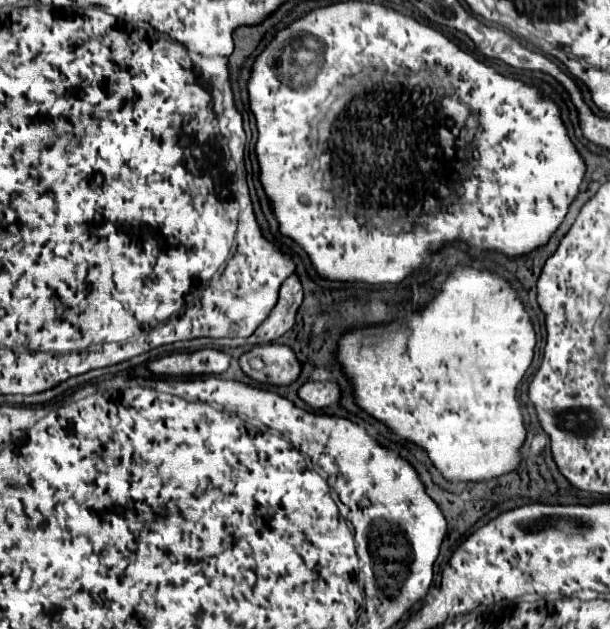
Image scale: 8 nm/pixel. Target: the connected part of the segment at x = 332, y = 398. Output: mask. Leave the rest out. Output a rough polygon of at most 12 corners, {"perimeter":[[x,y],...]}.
{"perimeter":[[306,382],[298,396],[312,408],[340,402],[336,382]]}

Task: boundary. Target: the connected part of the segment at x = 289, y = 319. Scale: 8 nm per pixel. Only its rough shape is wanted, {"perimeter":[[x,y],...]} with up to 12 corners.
{"perimeter":[[292,274],[268,318],[244,344],[266,344],[296,322],[302,286]]}

